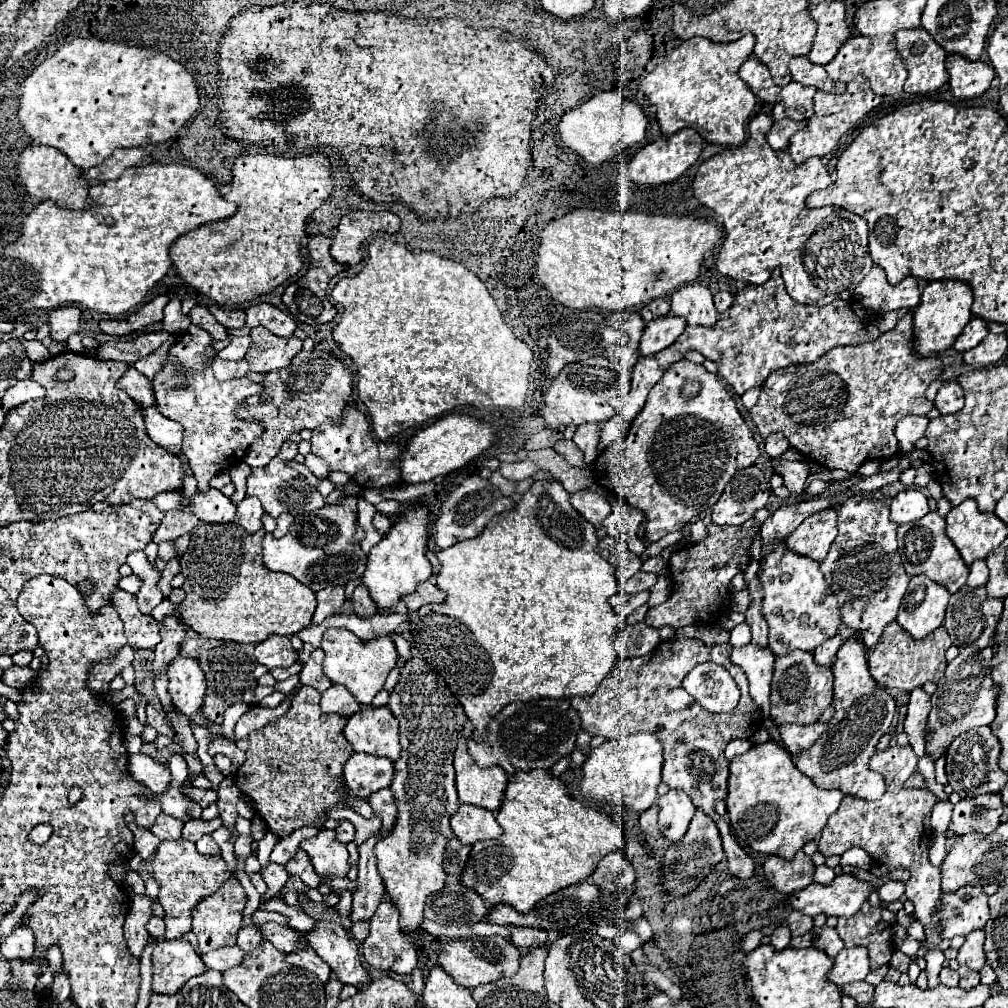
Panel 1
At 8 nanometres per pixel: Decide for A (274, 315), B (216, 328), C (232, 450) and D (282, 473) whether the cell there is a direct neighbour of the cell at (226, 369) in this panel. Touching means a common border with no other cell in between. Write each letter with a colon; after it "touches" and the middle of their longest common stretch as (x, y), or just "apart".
A: apart
B: apart
C: touches (223, 380)
D: apart

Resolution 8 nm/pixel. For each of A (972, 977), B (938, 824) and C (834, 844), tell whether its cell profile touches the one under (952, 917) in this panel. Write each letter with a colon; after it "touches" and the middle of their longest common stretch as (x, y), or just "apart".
A: apart
B: apart
C: touches (938, 927)

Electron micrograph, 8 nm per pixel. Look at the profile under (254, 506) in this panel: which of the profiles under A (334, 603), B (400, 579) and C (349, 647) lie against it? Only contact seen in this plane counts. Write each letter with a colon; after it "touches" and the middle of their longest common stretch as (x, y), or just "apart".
A: apart
B: apart
C: apart

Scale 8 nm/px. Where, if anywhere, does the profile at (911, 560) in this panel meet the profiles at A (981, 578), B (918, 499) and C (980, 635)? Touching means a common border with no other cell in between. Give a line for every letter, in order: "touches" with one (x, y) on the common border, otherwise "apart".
A: touches (967, 576)
B: touches (915, 520)
C: touches (958, 589)

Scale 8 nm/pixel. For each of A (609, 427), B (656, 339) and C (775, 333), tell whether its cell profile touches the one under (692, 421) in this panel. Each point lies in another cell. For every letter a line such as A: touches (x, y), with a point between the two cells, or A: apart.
A: touches (616, 441)
B: apart
C: touches (655, 384)

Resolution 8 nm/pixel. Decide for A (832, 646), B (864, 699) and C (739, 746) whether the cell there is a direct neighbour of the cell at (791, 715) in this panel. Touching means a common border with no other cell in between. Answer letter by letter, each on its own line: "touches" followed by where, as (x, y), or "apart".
A: touches (819, 663)
B: touches (833, 685)
C: apart

